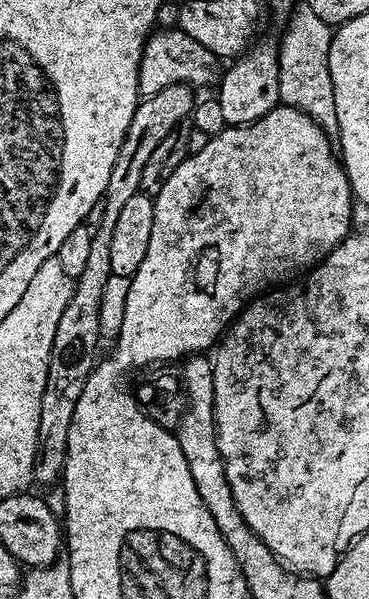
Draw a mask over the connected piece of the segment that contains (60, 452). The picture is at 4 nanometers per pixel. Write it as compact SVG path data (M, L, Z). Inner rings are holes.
M179 82L173 86L162 88L156 94L149 94L137 105L134 116L130 120L130 128L122 140L122 148L118 152L118 160L114 160L114 168L110 168L110 180L106 184L106 192L102 199L100 227L95 227L90 244L90 253L86 259L86 268L74 279L74 289L70 296L70 304L58 319L58 329L54 332L54 340L50 348L50 364L46 372L46 388L40 401L38 416L38 440L36 441L36 459L32 469L33 483L38 487L52 486L64 477L66 464L66 448L70 436L70 420L74 420L74 407L78 404L78 396L82 396L82 388L86 388L86 380L92 369L96 367L98 353L96 349L102 343L98 312L102 308L102 288L112 275L110 268L110 236L114 232L114 223L122 213L122 207L136 194L141 193L144 182L144 169L148 161L156 154L156 149L172 134L172 129L180 121L187 119L192 113L198 98L193 87Z

